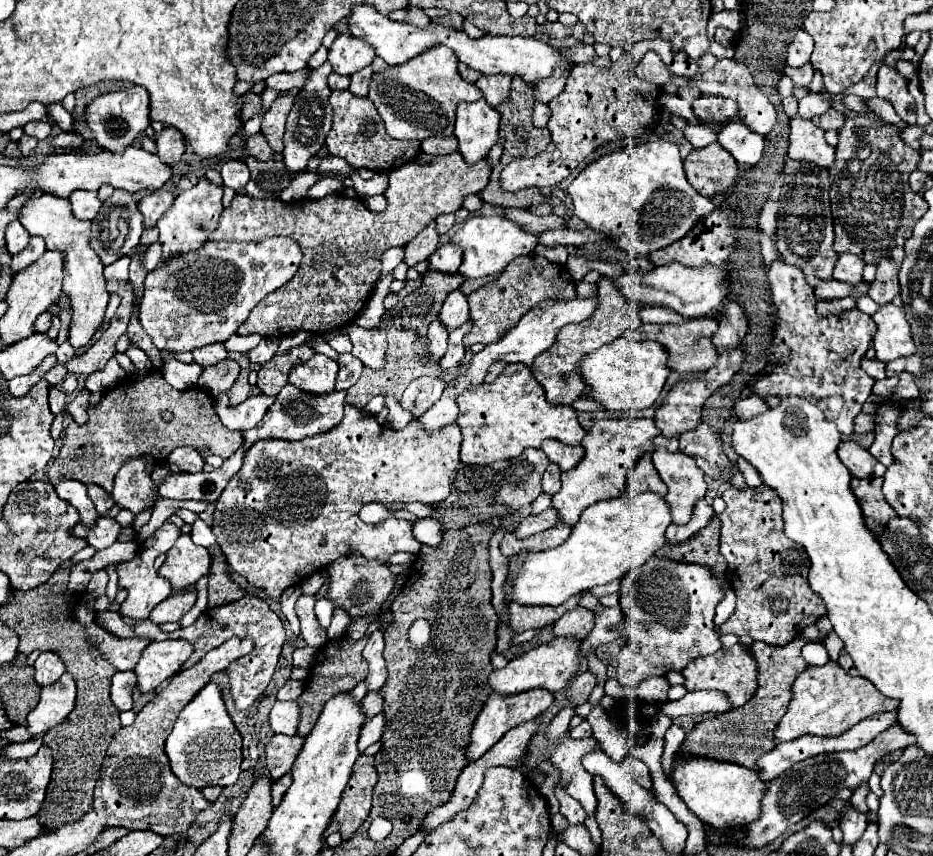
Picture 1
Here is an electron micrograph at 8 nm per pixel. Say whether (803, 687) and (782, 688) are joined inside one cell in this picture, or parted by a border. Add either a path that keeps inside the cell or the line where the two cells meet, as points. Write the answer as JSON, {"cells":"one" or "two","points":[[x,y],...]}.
{"cells":"two","points":[[775,745],[774,730],[778,722],[788,711],[789,703],[793,698],[792,686],[794,680],[800,674],[803,674],[809,666]]}

